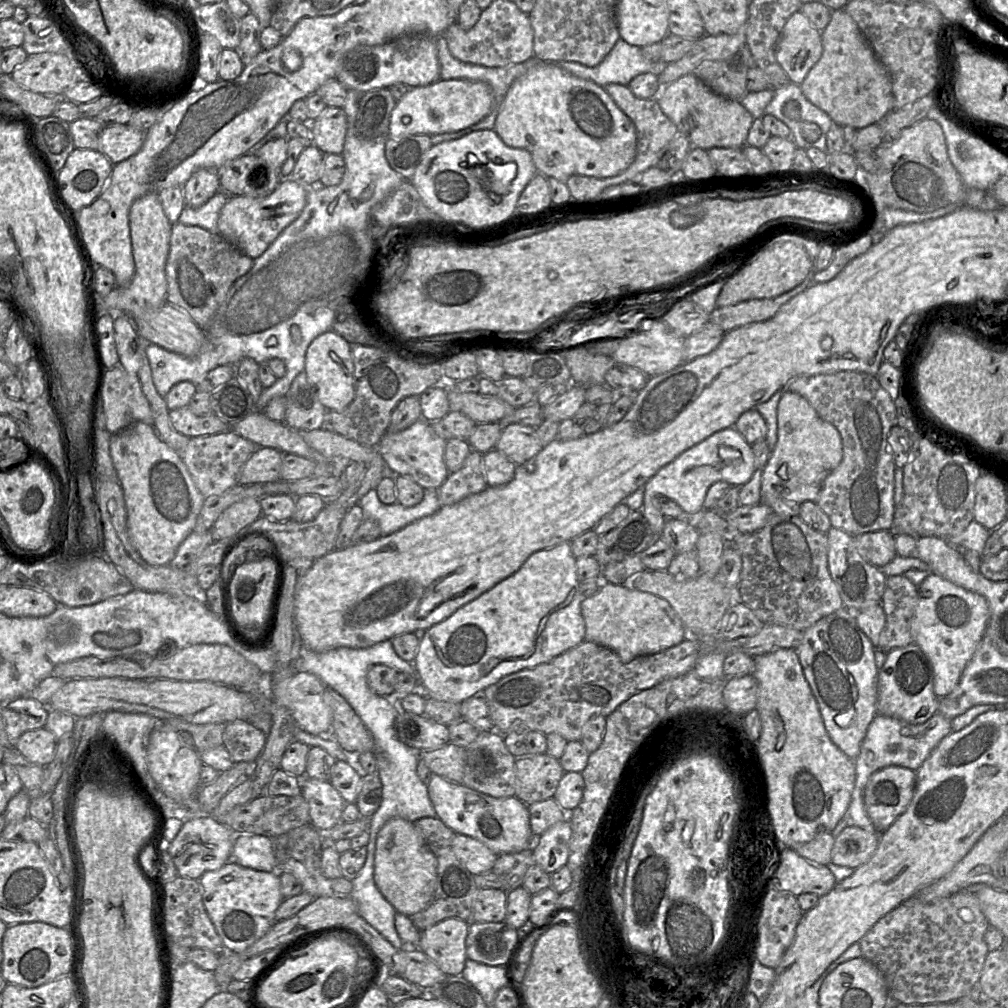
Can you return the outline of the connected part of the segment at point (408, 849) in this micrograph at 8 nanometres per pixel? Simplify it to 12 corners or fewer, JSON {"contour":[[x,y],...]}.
{"contour":[[413,822],[379,830],[374,882],[395,911],[431,902],[437,859]]}

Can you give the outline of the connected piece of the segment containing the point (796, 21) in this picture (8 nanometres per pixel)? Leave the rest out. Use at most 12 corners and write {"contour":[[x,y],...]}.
{"contour":[[790,16],[775,56],[801,85],[823,52],[821,31]]}

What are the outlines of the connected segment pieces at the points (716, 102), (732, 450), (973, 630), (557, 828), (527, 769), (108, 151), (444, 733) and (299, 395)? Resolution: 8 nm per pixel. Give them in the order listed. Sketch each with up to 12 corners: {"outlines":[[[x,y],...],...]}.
{"outlines":[[[693,73],[661,89],[692,147],[743,148],[754,118]],[[734,427],[682,452],[646,482],[642,513],[661,536],[667,496],[703,509],[712,484],[741,487],[752,445]],[[934,573],[917,586],[913,643],[934,693],[957,686],[984,639],[983,596]],[[557,822],[535,838],[533,860],[552,874],[566,865],[571,826]],[[546,753],[516,758],[515,797],[553,798],[564,773]],[[103,127],[98,151],[115,165],[140,150],[146,132]],[[400,708],[394,730],[418,752],[450,743],[447,725]],[[304,371],[286,394],[286,425],[326,425],[327,409]]]}

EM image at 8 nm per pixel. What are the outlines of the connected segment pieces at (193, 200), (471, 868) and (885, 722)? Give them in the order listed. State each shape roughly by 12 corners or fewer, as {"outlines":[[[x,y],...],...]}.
{"outlines":[[[199,169],[182,187],[198,208],[221,190],[218,170]],[[455,834],[452,849],[473,875],[498,857],[477,839]],[[940,713],[922,724],[877,714],[855,762],[842,819],[869,832],[869,777],[887,766],[917,771],[952,732]]]}

